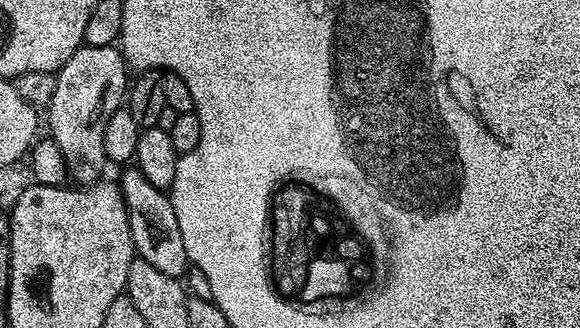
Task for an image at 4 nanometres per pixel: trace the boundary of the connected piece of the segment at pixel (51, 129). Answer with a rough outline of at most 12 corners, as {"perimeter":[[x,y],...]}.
{"perimeter":[[85,46],[55,73],[47,133],[68,178],[101,181],[130,67]]}

